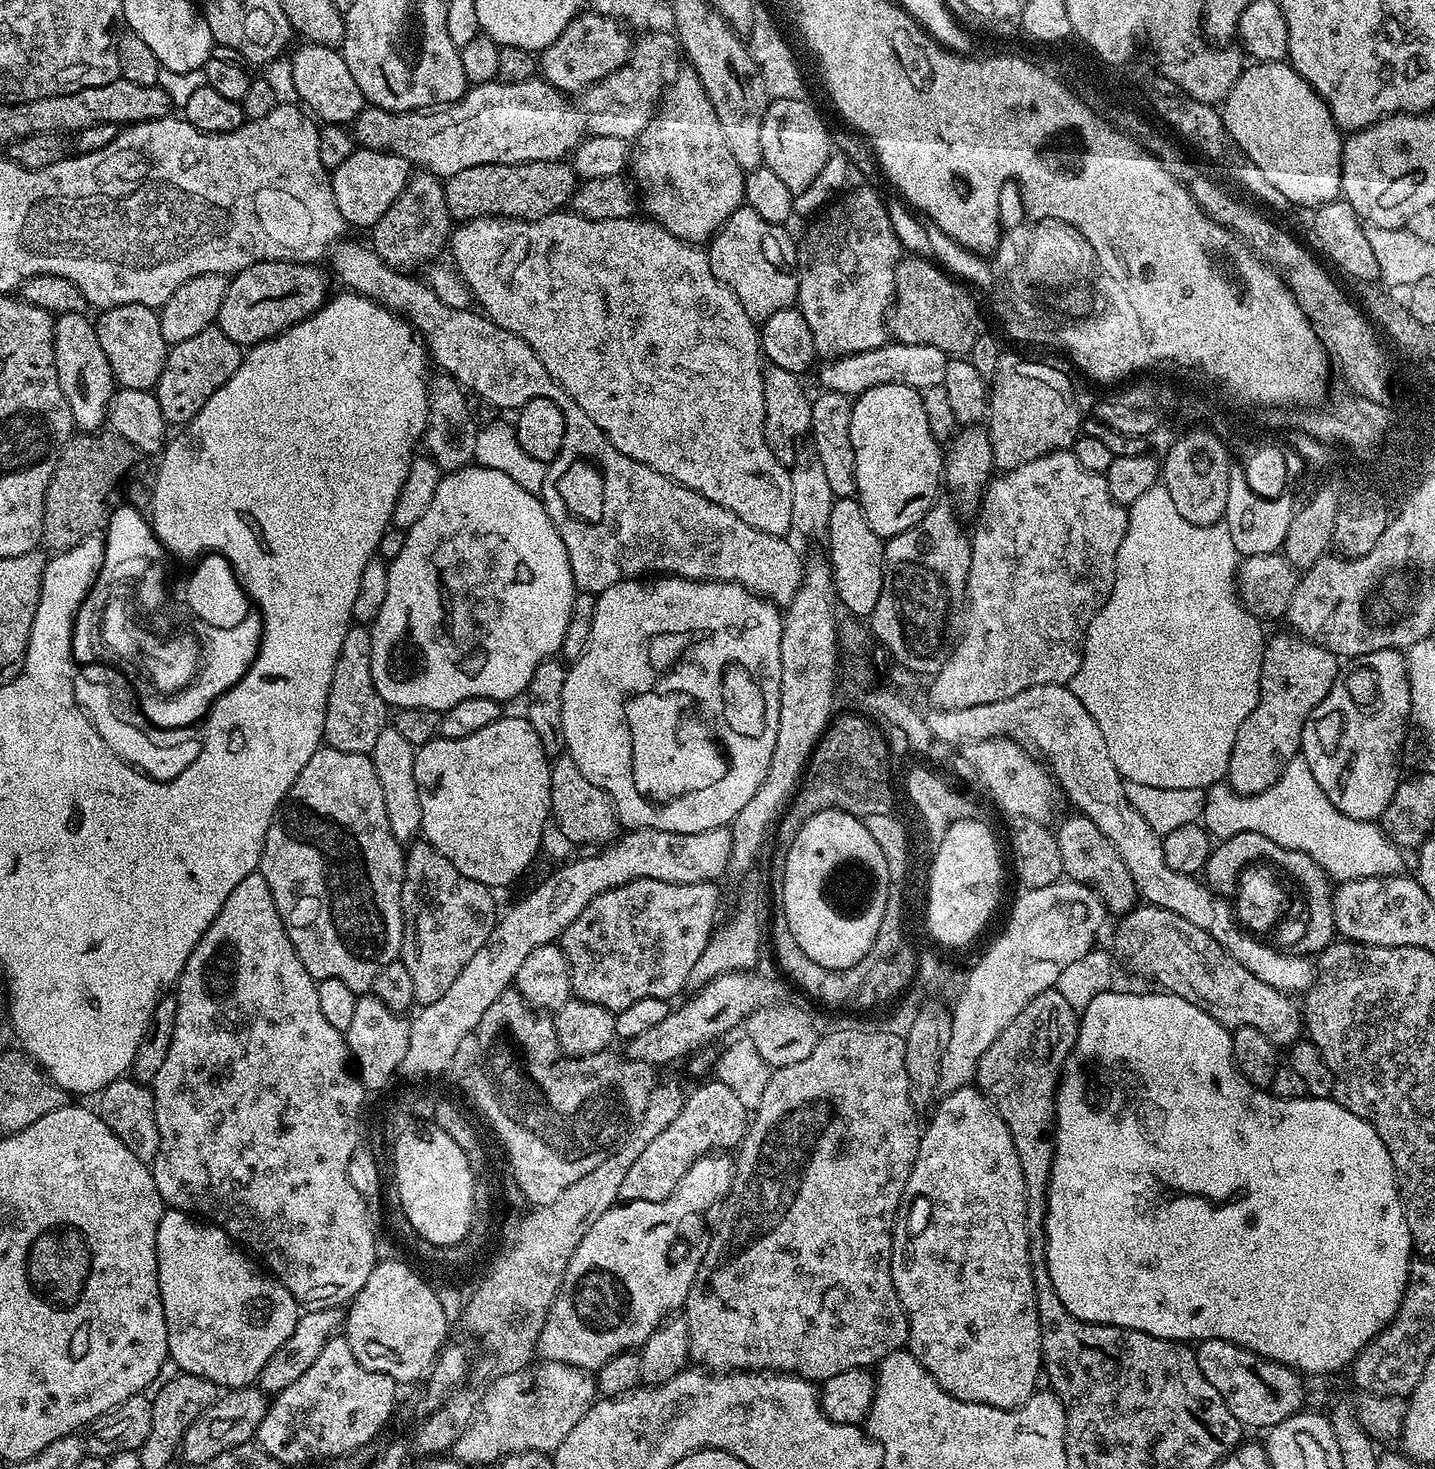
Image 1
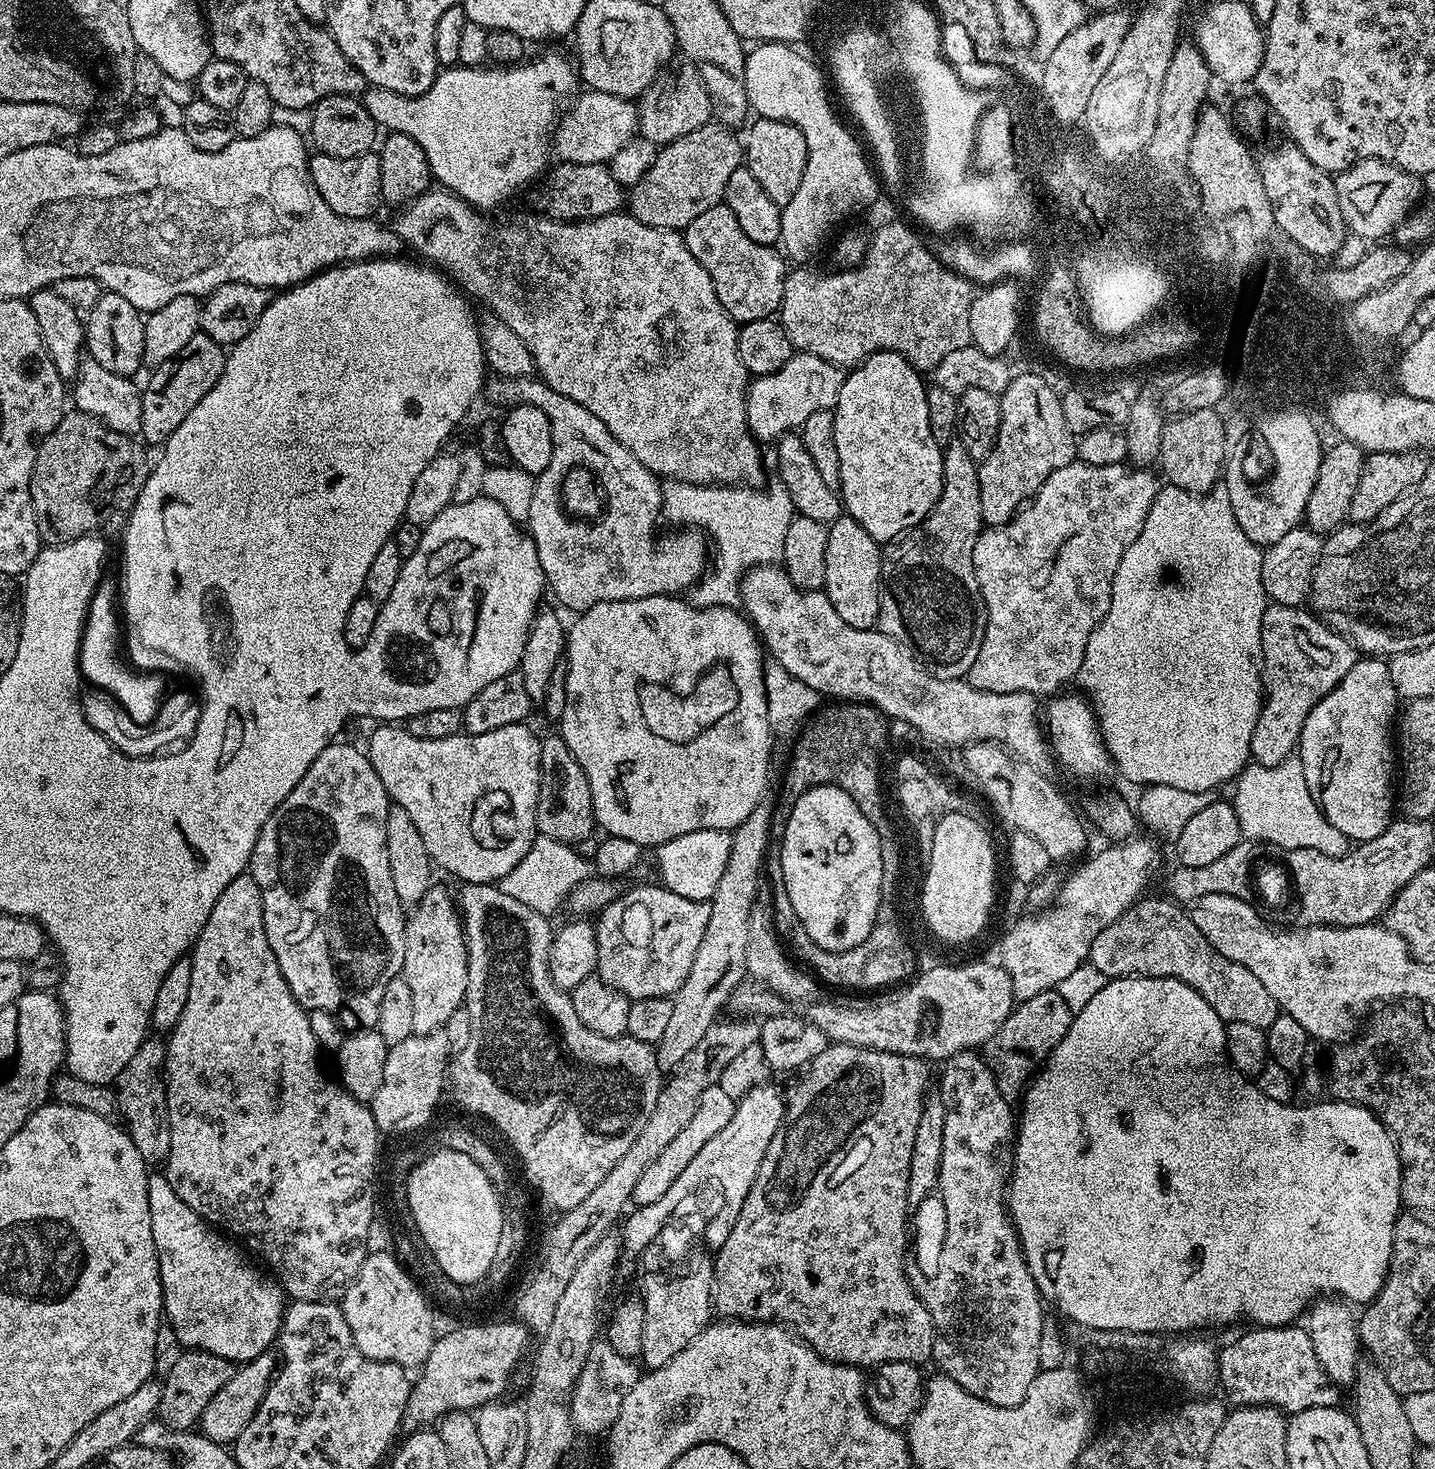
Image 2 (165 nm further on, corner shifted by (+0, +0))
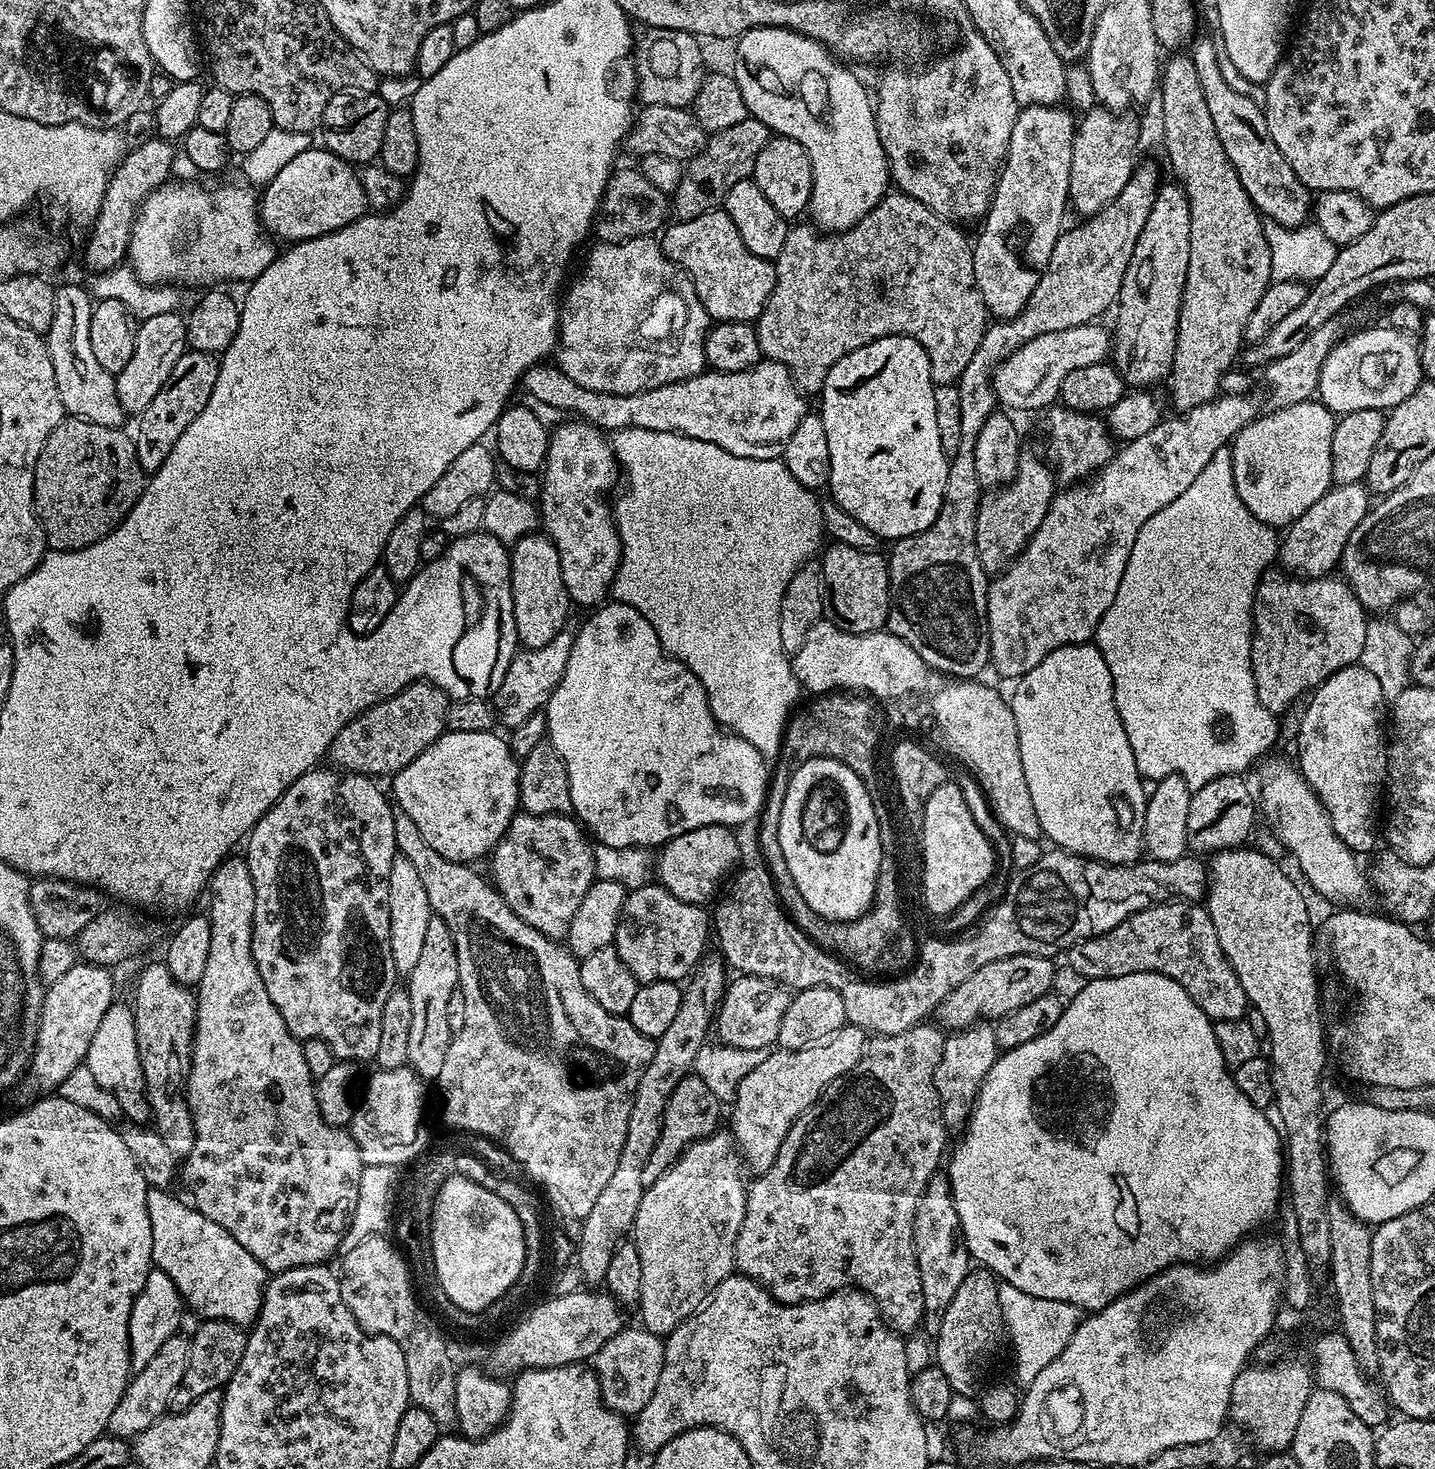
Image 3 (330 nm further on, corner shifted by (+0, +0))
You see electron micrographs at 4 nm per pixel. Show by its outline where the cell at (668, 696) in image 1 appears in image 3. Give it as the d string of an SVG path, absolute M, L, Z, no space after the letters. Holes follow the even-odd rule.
M619 602L601 603L593 612L596 613L581 628L575 629L576 638L574 646L570 650L570 662L566 662L566 674L562 674L554 694L546 705L547 739L554 746L554 750L558 750L558 754L566 766L566 774L570 778L570 802L575 819L593 837L596 835L595 839L599 843L606 846L647 848L649 850L667 844L673 836L698 830L699 827L711 824L735 826L734 824L744 824L747 820L754 819L753 821L755 821L766 808L770 779L770 764L766 757L757 748L750 746L750 742L746 742L740 736L733 736L731 732L716 723L714 714L708 705L708 695L702 682L681 660L675 660L668 655L654 626L650 626L650 622L646 622L646 618L641 612L634 610L628 604Z

